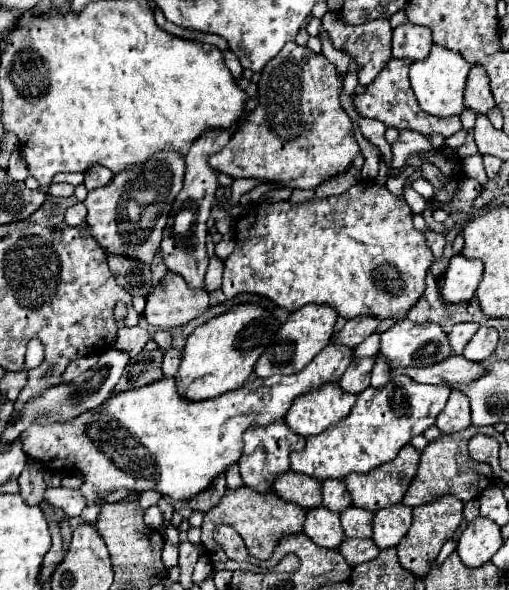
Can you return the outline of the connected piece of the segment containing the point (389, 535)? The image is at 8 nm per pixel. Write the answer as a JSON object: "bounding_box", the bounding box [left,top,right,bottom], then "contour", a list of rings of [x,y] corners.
{"bounding_box":[373,504,413,550],"contour":[[[393,504],[393,508],[383,508],[375,512],[373,520],[373,542],[385,550],[395,548],[401,538],[409,532],[413,522],[413,510],[405,504]]]}

